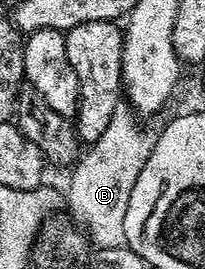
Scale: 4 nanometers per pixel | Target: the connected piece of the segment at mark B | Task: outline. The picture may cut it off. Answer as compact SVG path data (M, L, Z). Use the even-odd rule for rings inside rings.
M120 107L112 115L108 131L79 156L72 169L70 209L94 232L94 241L98 245L126 245L124 217L128 215L128 199L132 199L132 187L136 187L136 179L140 179L140 171L154 150L155 138L142 133L134 120L133 109Z

